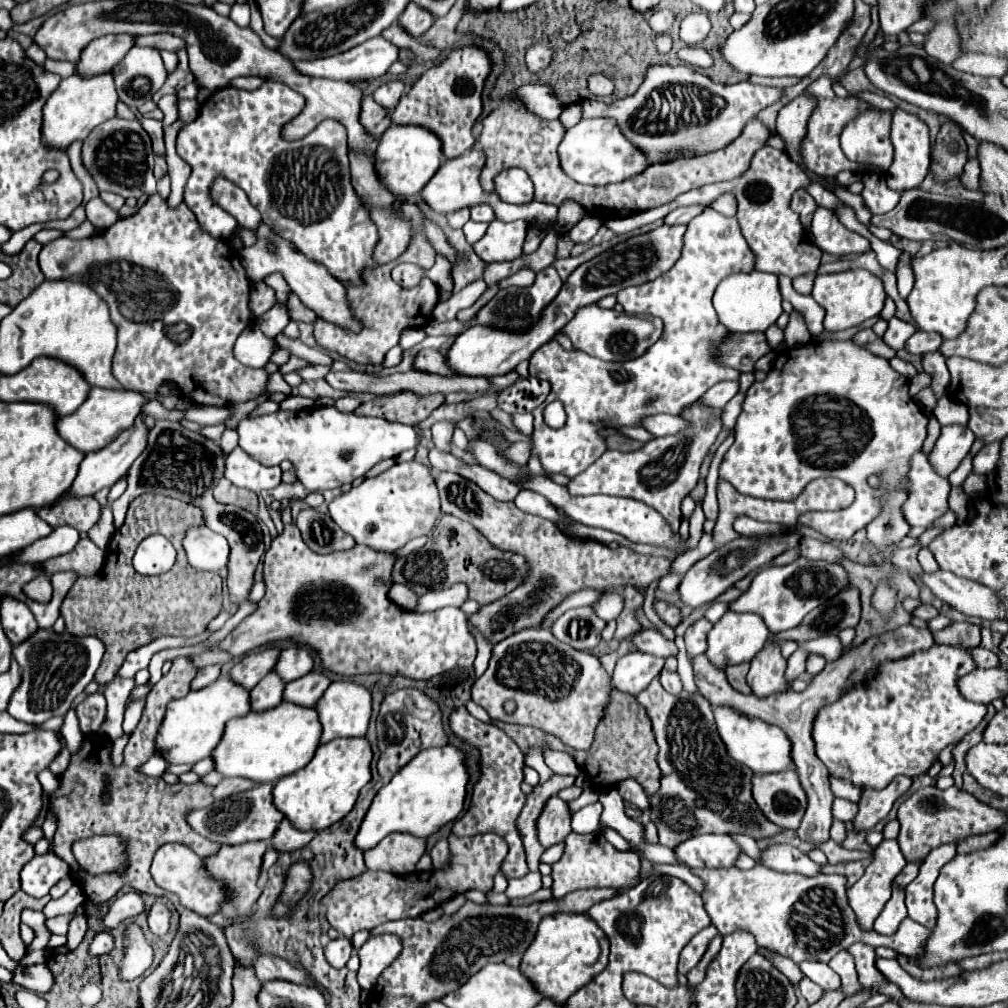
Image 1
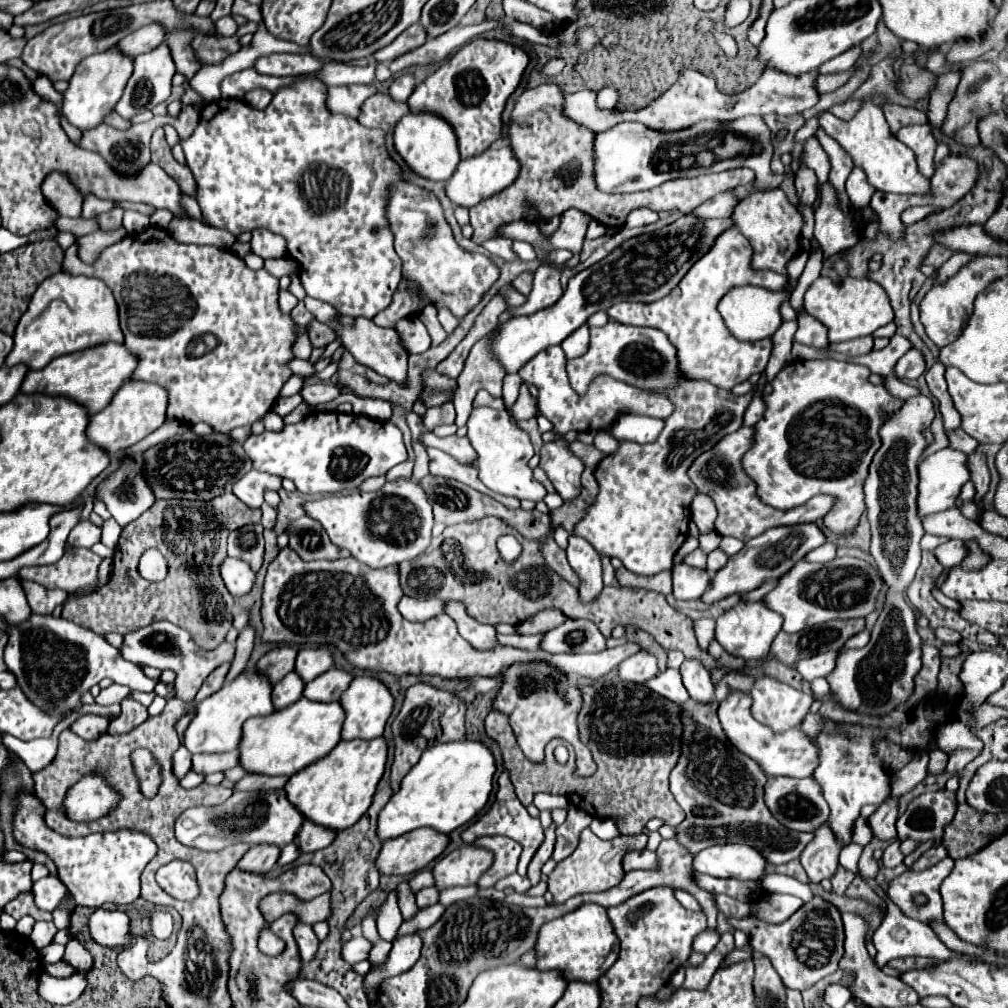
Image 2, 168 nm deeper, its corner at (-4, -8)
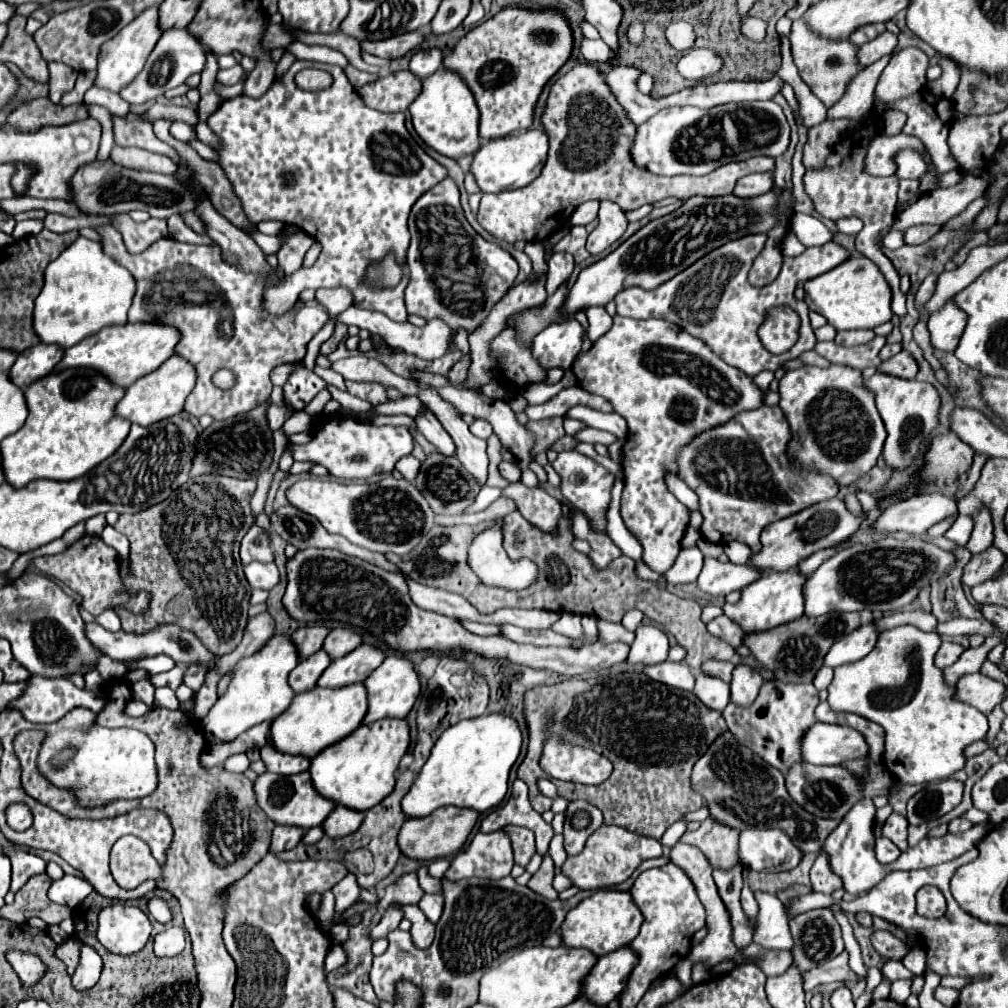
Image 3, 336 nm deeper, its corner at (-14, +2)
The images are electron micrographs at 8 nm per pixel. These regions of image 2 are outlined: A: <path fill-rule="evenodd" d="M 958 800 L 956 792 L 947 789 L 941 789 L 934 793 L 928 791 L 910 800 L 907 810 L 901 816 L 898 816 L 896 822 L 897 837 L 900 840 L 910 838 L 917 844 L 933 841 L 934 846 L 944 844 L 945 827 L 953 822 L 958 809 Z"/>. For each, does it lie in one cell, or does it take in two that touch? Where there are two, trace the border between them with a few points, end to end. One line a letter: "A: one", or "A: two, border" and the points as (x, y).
A: one

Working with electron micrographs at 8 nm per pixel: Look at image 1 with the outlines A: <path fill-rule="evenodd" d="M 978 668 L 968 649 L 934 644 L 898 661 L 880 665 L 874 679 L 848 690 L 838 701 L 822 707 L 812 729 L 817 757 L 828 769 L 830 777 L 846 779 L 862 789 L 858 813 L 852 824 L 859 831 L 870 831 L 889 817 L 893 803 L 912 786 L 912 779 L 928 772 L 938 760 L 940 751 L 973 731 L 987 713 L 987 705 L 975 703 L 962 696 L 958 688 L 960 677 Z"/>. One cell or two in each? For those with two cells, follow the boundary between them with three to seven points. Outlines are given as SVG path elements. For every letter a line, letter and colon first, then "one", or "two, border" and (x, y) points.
A: two, border (911, 780), (906, 775), (901, 774), (895, 776), (883, 788), (864, 788), (862, 790)

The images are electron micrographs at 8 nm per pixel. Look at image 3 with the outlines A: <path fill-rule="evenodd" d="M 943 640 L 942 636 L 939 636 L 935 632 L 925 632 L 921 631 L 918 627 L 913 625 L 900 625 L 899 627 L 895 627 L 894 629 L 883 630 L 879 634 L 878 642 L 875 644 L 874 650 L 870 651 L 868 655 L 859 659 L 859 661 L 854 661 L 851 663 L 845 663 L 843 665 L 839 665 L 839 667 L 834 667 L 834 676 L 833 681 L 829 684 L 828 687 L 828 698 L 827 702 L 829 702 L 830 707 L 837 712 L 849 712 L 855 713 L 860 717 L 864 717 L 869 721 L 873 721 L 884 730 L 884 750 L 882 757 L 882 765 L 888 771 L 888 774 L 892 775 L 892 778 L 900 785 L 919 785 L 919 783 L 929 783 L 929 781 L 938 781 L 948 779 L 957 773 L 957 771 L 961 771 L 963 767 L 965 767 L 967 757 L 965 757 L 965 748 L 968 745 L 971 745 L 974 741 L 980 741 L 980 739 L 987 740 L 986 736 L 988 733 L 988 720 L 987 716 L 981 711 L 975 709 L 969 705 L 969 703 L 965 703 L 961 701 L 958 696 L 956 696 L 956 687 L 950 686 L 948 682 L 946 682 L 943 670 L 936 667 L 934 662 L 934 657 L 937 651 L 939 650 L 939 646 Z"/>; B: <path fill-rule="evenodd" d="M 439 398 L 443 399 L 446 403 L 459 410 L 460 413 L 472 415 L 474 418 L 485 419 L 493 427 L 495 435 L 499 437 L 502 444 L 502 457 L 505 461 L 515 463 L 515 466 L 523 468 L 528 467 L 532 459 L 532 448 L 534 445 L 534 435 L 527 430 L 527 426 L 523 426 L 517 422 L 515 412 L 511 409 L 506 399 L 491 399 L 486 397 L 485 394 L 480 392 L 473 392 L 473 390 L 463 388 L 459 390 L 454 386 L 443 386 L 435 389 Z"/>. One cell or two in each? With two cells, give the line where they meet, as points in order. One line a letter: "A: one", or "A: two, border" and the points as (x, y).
A: one
B: one

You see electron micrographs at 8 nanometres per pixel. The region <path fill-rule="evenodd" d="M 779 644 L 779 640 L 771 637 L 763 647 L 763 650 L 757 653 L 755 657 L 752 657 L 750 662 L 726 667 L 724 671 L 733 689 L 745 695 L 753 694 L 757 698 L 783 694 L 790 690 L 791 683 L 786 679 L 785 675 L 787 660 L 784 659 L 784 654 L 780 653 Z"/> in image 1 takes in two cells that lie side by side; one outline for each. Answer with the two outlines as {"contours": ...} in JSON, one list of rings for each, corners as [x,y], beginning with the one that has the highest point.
{"contours":[[[[771,637],[763,650],[750,661],[746,680],[757,698],[783,694],[790,690],[791,683],[785,675],[787,660],[780,653],[779,644],[779,640]]],[[[746,662],[740,663],[737,666],[726,667],[724,670],[729,684],[731,684],[733,689],[736,689],[738,693],[744,693],[745,695],[752,694],[751,688],[749,688],[746,680],[749,668],[750,662]]]]}

